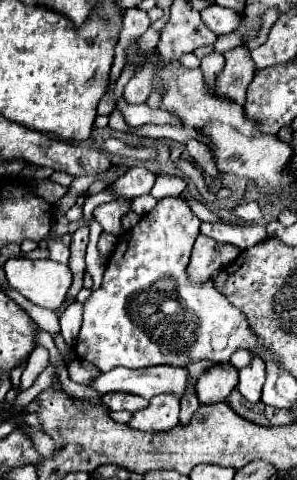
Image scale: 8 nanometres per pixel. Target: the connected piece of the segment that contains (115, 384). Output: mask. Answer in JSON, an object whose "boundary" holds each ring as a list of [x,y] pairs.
{"boundary":[[[157,364],[139,370],[127,370],[119,366],[109,372],[101,372],[89,382],[89,386],[99,394],[129,392],[149,400],[157,394],[169,392],[181,398],[187,388],[187,372],[169,364]]]}

